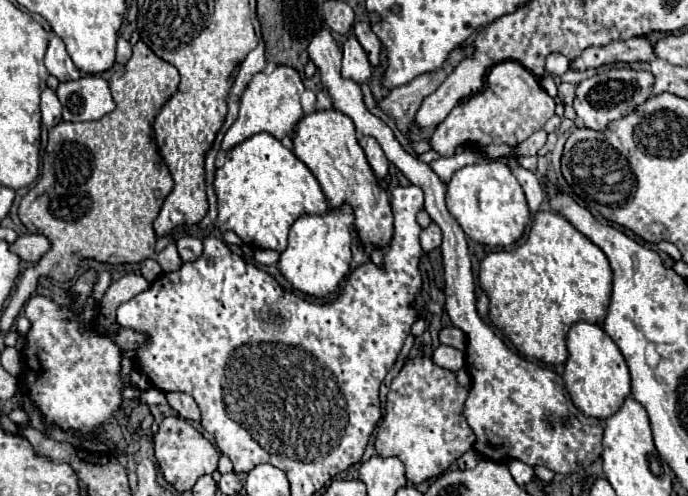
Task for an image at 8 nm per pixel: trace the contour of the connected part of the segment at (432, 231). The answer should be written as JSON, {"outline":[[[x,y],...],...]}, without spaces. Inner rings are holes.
{"outline":[[[431,222],[431,226],[421,232],[421,248],[425,252],[431,252],[433,248],[439,248],[439,246],[441,246],[441,230],[437,224]]]}

